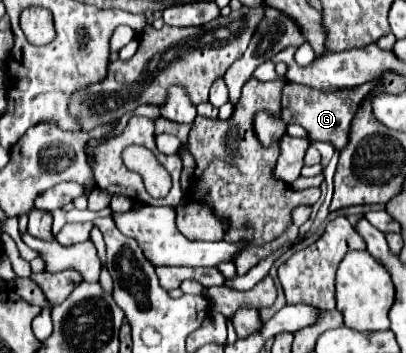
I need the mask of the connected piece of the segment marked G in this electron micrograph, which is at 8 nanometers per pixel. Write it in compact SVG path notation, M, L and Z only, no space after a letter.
M286 83L282 89L282 121L286 125L302 125L312 141L326 141L332 143L336 149L342 149L346 145L346 135L350 121L358 109L358 103L364 99L364 95L372 89L372 83L354 87L350 91L334 91L334 93L320 93L312 87L300 87L296 83Z

